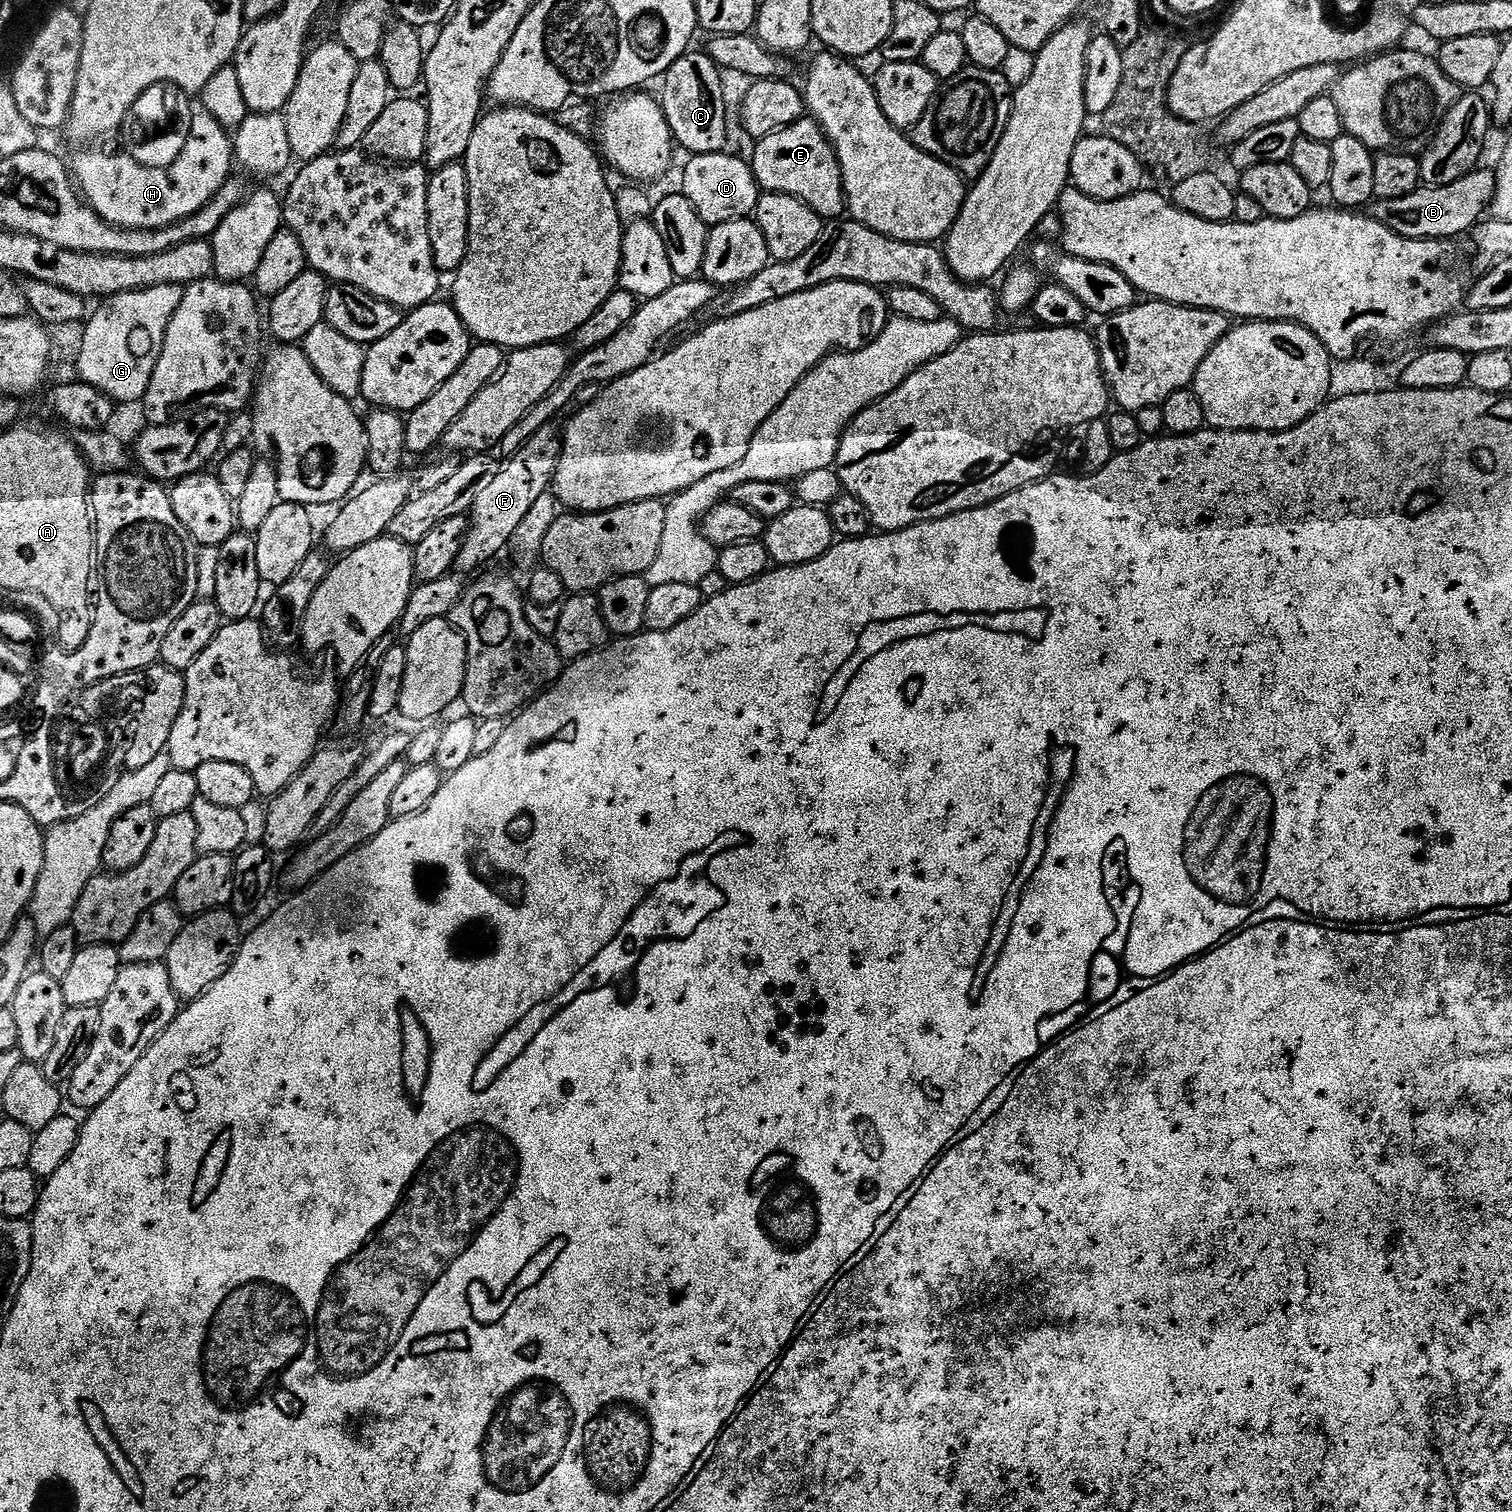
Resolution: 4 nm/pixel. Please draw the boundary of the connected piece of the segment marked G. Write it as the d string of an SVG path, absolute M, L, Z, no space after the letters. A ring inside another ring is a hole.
M163 284L107 297L101 303L104 305L93 316L91 313L83 325L84 337L76 356L79 379L102 390L121 405L131 400L143 401L164 345L168 324L183 297L184 288L179 284Z

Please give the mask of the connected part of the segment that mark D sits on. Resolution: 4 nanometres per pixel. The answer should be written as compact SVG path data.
M731 151L689 155L688 165L684 168L684 188L682 195L698 210L704 223L711 226L742 220L751 217L756 210L756 204L762 195L762 189L756 175L752 173L752 165L740 156L731 156Z

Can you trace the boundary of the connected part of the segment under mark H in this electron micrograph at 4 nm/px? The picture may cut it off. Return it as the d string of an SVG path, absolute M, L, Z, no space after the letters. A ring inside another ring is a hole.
M196 102L190 138L167 166L149 166L131 154L80 152L70 160L70 168L83 199L106 222L123 228L165 228L200 210L233 175L232 136L204 104Z

